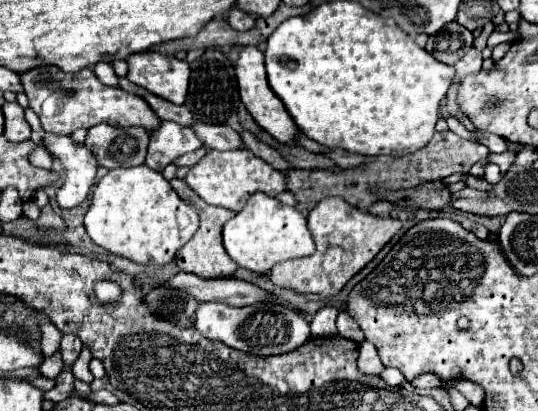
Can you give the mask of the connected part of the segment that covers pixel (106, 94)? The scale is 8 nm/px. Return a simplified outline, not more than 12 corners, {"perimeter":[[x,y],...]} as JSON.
{"perimeter":[[92,69],[20,73],[42,129],[154,131],[148,103]]}

